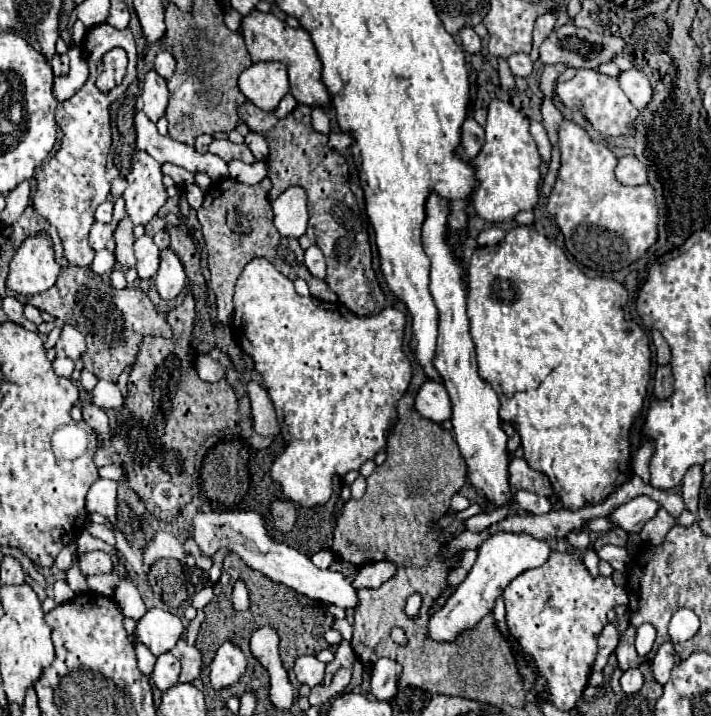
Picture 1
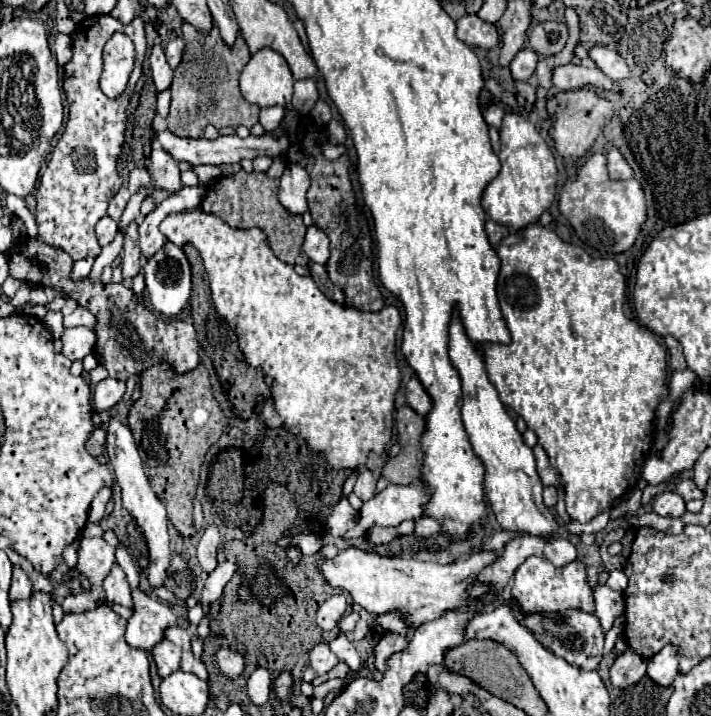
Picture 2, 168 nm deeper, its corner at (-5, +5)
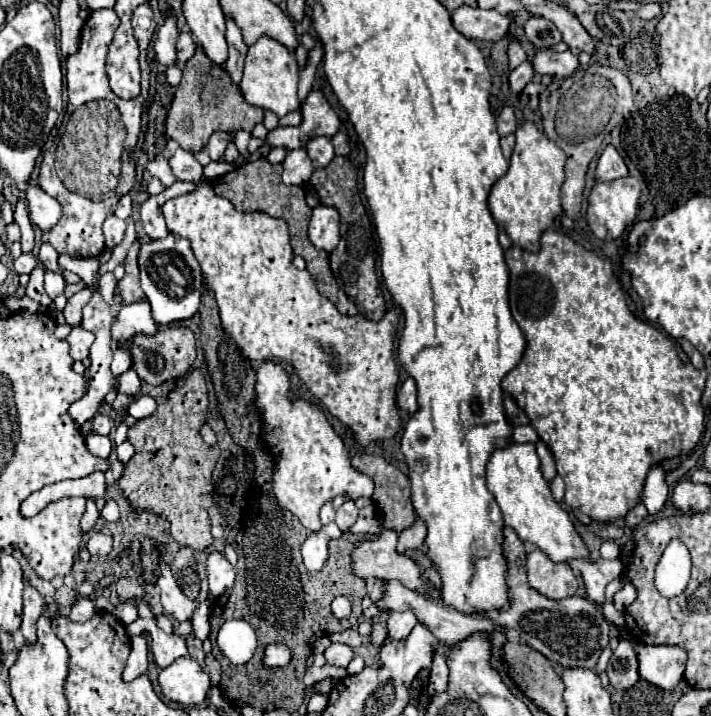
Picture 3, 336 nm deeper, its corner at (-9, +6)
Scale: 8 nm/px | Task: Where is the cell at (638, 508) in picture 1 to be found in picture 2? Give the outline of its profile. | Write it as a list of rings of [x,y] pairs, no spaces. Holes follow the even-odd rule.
[[[664,491],[656,497],[654,511],[664,517],[682,517],[686,513],[686,501],[674,491]]]

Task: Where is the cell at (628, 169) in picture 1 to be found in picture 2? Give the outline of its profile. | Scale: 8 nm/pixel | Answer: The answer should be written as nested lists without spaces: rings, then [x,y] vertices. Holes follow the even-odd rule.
[[[610,147],[606,151],[606,157],[608,157],[608,175],[612,179],[630,179],[632,177],[632,169],[626,165],[622,153],[618,153],[618,149]]]

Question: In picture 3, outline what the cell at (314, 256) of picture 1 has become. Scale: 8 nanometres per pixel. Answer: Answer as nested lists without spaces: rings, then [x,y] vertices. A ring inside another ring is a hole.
[[[318,204],[312,210],[308,238],[310,238],[310,242],[318,250],[332,252],[338,246],[338,242],[340,242],[340,234],[338,234],[338,212],[334,208]]]

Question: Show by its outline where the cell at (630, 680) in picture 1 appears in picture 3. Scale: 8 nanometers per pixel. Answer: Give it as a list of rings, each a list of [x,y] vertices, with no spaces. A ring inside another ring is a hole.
[[[628,638],[620,640],[618,648],[614,650],[608,664],[608,676],[614,688],[630,688],[640,680],[636,648]]]

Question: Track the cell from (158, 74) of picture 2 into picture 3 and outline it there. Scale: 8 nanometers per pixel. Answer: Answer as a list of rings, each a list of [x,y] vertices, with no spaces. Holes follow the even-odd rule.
[[[168,16],[164,26],[158,30],[156,40],[154,40],[154,52],[156,52],[156,60],[170,68],[170,64],[176,62],[176,38],[178,38],[178,30],[176,30],[176,18]]]

